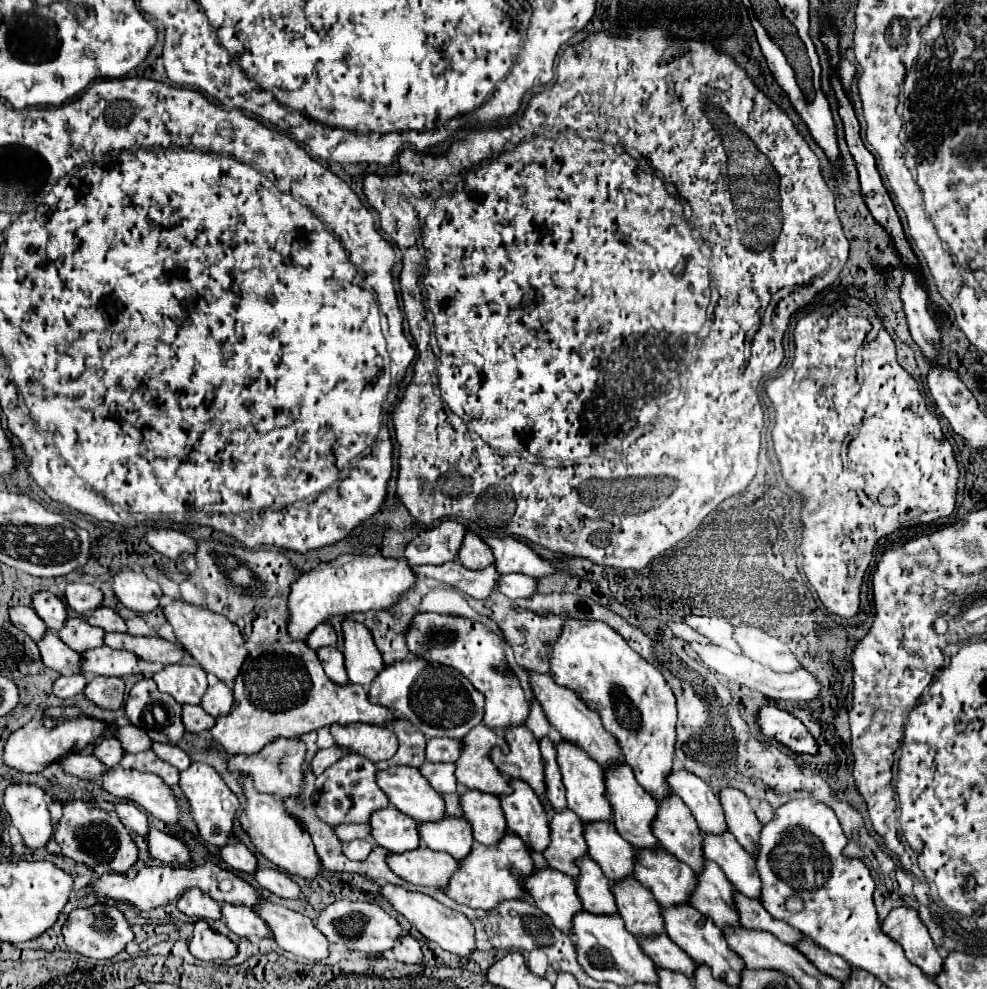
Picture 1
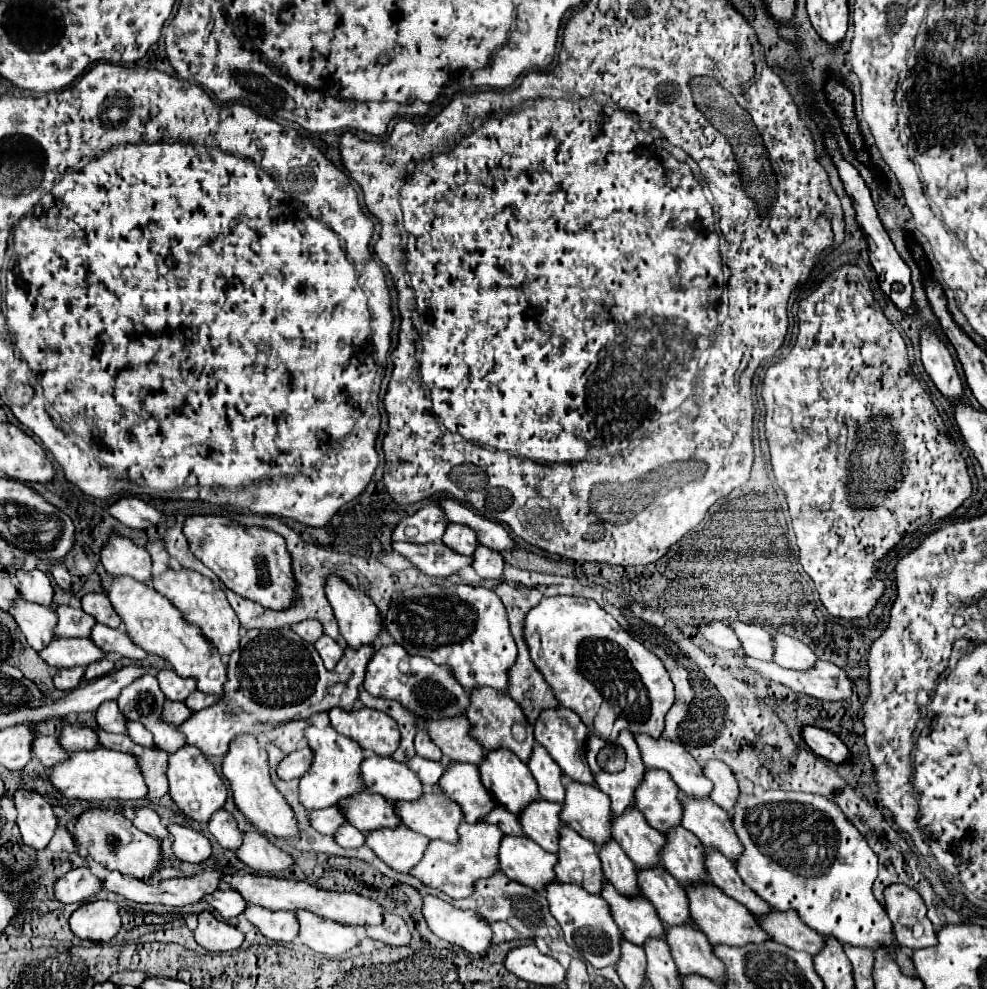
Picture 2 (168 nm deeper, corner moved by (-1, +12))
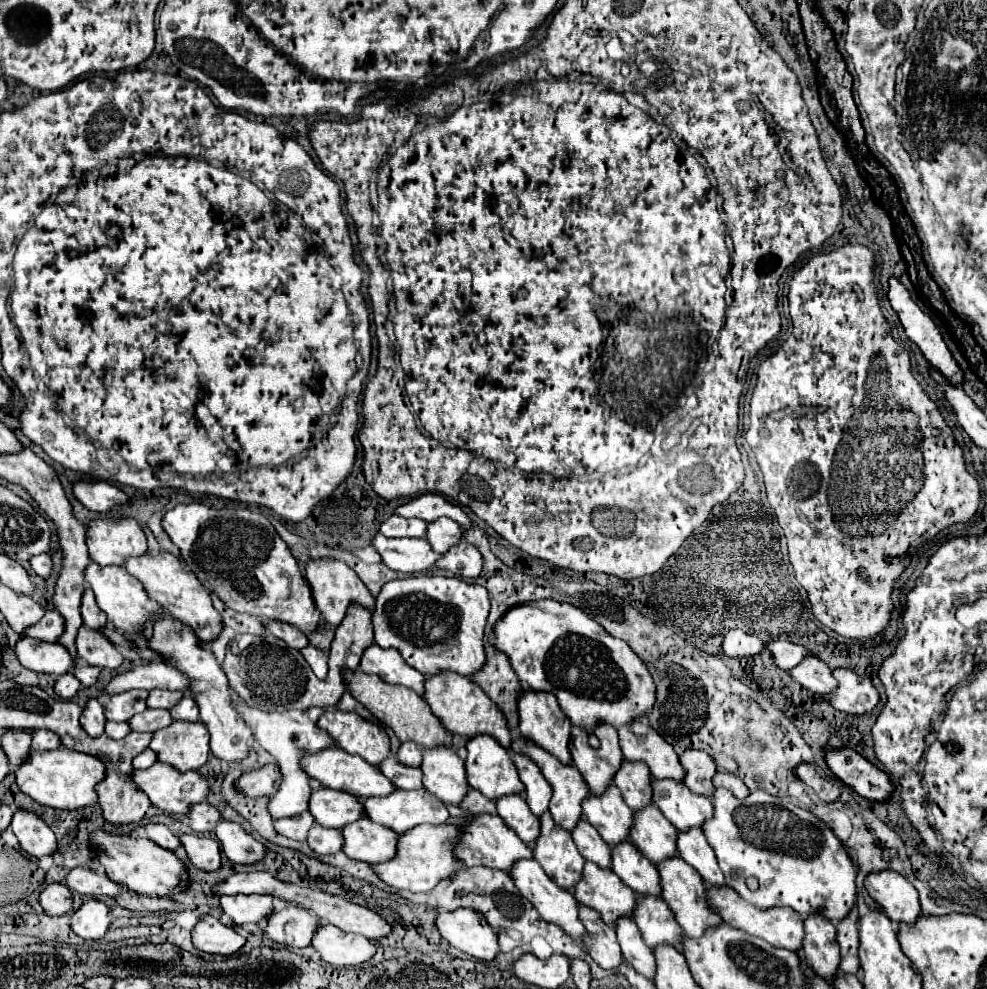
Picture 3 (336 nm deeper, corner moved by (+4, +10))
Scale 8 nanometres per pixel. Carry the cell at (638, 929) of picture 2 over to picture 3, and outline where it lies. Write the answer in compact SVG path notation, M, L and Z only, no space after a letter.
M586 861L582 879L574 887L574 897L596 909L608 925L614 925L620 915L630 915L636 905L634 891L626 887L614 871L602 869L590 861Z

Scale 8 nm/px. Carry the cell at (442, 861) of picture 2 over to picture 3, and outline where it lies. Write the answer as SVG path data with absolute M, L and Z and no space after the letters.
M416 825L414 829L408 829L406 833L398 835L398 847L396 855L390 861L374 863L370 865L372 871L390 887L394 889L408 889L408 891L428 891L432 889L440 879L450 877L458 861L452 855L452 841L458 839L458 829L454 825Z

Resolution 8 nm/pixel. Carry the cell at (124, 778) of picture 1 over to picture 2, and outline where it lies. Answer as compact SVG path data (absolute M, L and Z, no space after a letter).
M103 747L95 751L71 753L71 759L67 763L61 763L49 771L49 779L69 799L143 799L147 795L147 783L137 759L129 753L119 753Z

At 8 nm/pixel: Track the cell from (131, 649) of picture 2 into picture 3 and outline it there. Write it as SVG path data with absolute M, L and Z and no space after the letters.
M86 625L80 627L76 637L76 649L78 657L94 667L104 669L116 669L122 665L122 653L96 629L90 629Z

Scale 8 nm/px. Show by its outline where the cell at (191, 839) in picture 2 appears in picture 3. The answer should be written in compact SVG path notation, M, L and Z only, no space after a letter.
M182 835L180 837L190 863L204 871L220 869L220 843L212 837L198 837L198 835Z

